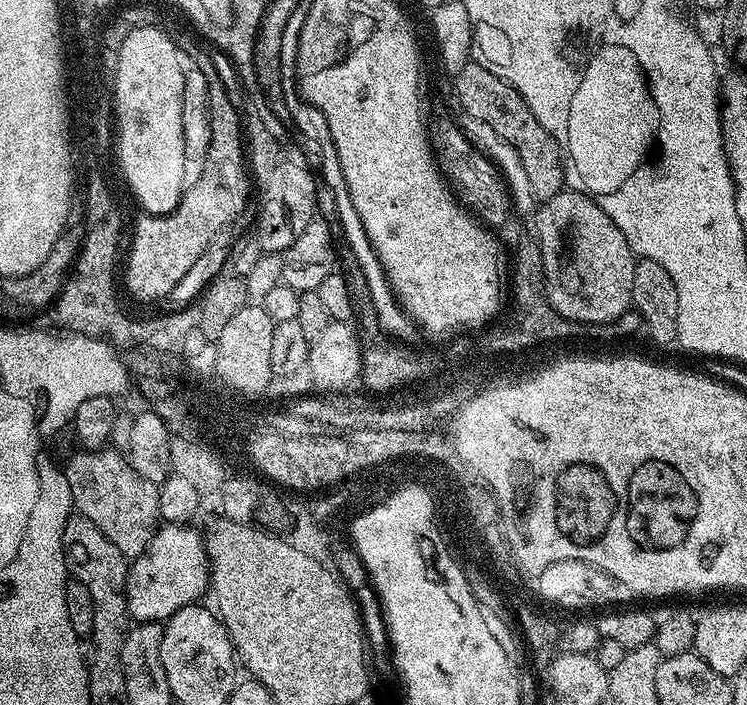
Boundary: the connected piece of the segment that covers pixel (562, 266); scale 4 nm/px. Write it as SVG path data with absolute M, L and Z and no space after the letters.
M566 190L558 198L554 198L554 202L543 205L540 209L540 220L542 226L542 238L544 239L544 254L546 263L544 266L544 286L546 289L546 297L548 302L552 304L554 310L564 319L577 326L583 324L603 325L605 322L612 320L620 315L630 304L631 286L634 282L635 266L638 261L638 253L636 249L630 246L630 242L622 234L622 230L618 230L618 226L614 226L614 222L610 222L610 218L601 208L594 203L586 194L575 190Z

